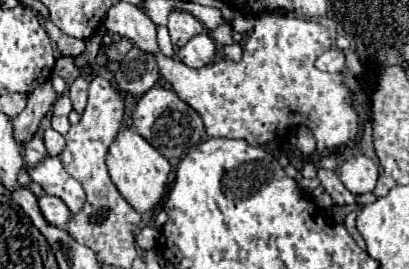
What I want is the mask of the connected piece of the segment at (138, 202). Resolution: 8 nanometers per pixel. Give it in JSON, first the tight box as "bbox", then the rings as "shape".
{"bbox":[107,128,171,214],"shape":[[[123,128],[115,142],[109,148],[109,156],[107,156],[107,168],[109,168],[109,176],[113,180],[113,184],[117,186],[117,190],[121,192],[121,196],[141,214],[149,212],[151,208],[155,208],[163,194],[165,194],[165,186],[167,186],[167,178],[171,172],[171,166],[167,162],[165,156],[161,156],[143,136],[139,136],[135,130],[131,128]]]}

